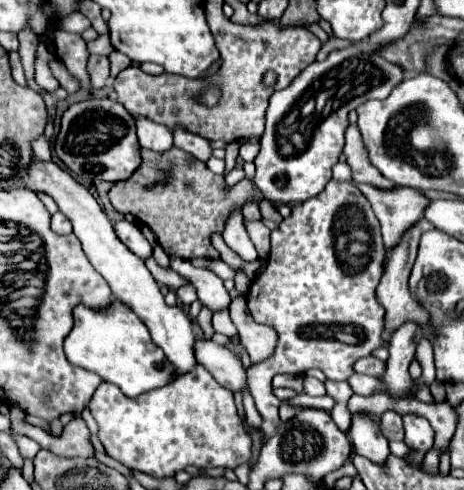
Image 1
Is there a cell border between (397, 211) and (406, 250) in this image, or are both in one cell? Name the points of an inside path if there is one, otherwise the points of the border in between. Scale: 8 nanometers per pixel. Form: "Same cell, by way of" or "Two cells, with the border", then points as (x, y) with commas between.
Two cells, with the border (386, 257), (398, 246), (404, 233), (407, 233), (408, 229), (411, 229), (418, 221), (425, 218)

